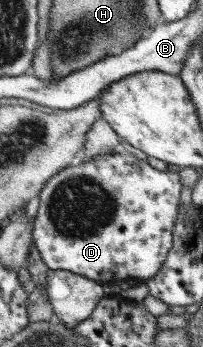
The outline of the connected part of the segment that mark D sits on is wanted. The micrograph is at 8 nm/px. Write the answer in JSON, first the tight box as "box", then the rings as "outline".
{"box":[34,150,182,285],"outline":[[[121,150],[98,155],[78,166],[67,167],[48,180],[40,195],[34,245],[50,270],[71,271],[102,285],[124,284],[131,278],[148,281],[163,270],[173,249],[181,207],[180,193],[182,183],[178,168],[158,171],[147,160],[142,161]]]}

